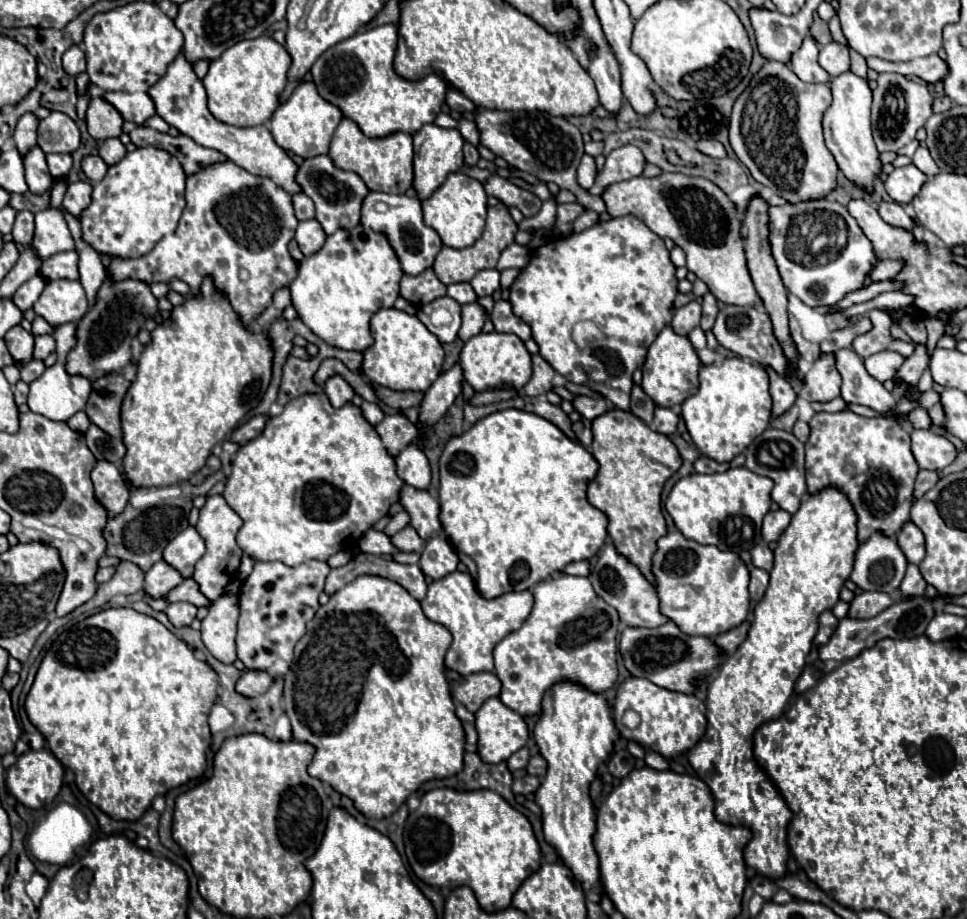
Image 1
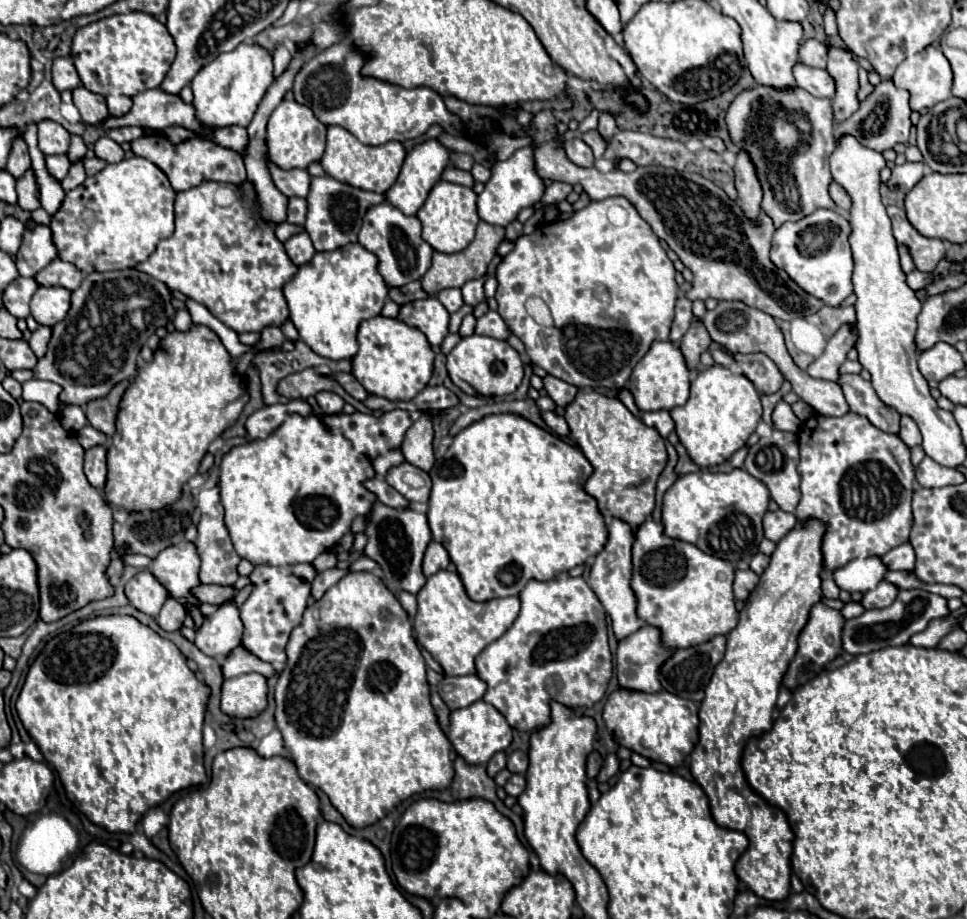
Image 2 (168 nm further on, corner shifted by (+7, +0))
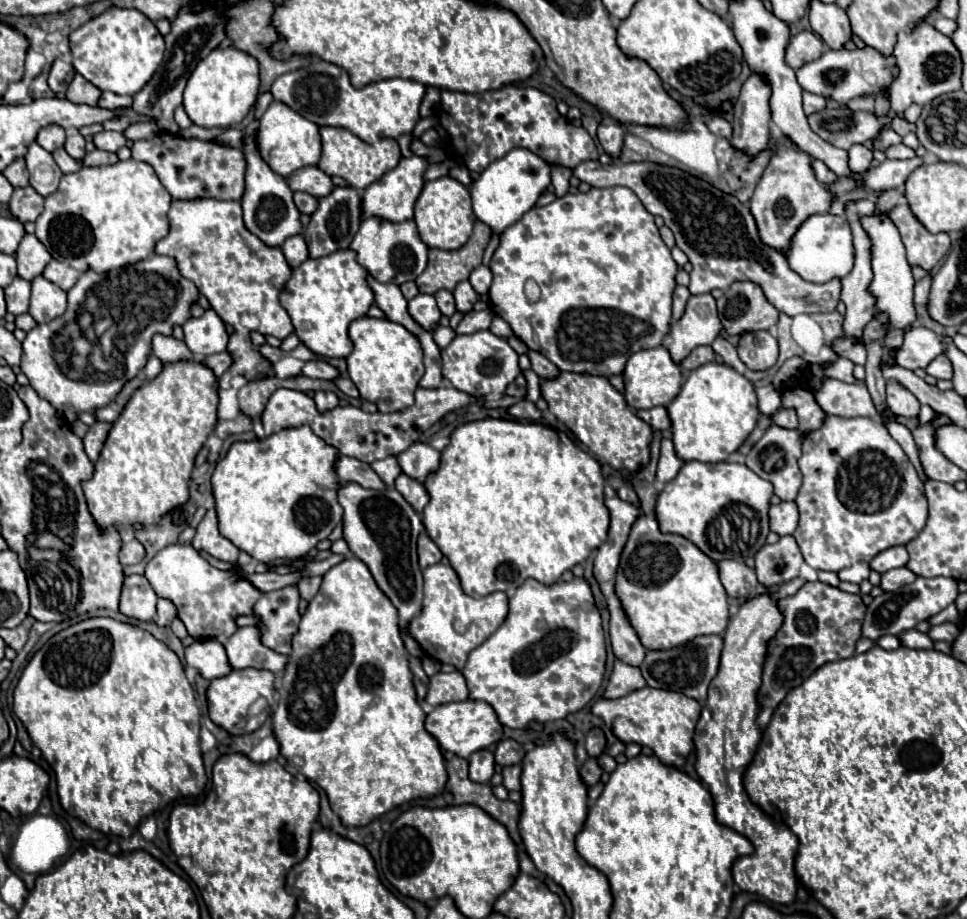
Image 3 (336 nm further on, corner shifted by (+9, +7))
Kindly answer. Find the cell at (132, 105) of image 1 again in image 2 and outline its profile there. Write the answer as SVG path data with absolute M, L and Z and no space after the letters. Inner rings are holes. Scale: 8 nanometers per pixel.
M106 96L106 102L112 116L122 116L132 108L132 100L128 96Z

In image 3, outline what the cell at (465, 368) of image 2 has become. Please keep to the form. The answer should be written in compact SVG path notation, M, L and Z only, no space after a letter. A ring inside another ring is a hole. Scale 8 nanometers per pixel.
M476 331L470 335L456 335L454 341L442 351L442 375L458 389L470 395L504 393L506 387L520 373L518 353L508 345L506 339L492 331Z

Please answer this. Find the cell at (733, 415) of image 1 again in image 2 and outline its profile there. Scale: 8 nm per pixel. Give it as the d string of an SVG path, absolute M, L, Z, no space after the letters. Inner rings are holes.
M710 366L694 376L688 402L670 410L670 416L676 422L676 434L690 460L700 468L712 468L726 462L748 442L762 418L762 404L754 384L746 376L734 376L722 366Z

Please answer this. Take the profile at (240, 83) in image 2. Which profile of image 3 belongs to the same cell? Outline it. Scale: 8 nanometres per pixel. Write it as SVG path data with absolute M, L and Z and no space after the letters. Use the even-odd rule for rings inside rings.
M236 47L214 49L196 69L192 71L188 85L184 89L184 109L192 123L202 127L220 127L238 125L248 111L254 107L260 91L260 63Z

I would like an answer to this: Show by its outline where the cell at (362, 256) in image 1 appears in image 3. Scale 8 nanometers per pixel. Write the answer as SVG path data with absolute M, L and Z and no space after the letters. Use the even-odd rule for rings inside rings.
M338 249L326 257L310 257L296 267L280 293L280 303L288 311L296 335L312 353L320 357L348 357L352 353L348 325L352 319L368 313L374 303L374 291L368 285L368 271L356 261L356 253Z

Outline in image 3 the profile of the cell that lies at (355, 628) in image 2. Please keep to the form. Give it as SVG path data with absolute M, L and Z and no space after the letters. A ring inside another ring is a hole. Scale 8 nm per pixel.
M350 557L334 565L322 577L320 591L308 603L300 627L292 635L292 655L280 679L272 727L282 757L326 791L332 811L344 825L362 827L396 805L442 793L448 773L442 749L424 729L424 719L426 713L416 699L398 609L376 585L366 563Z

